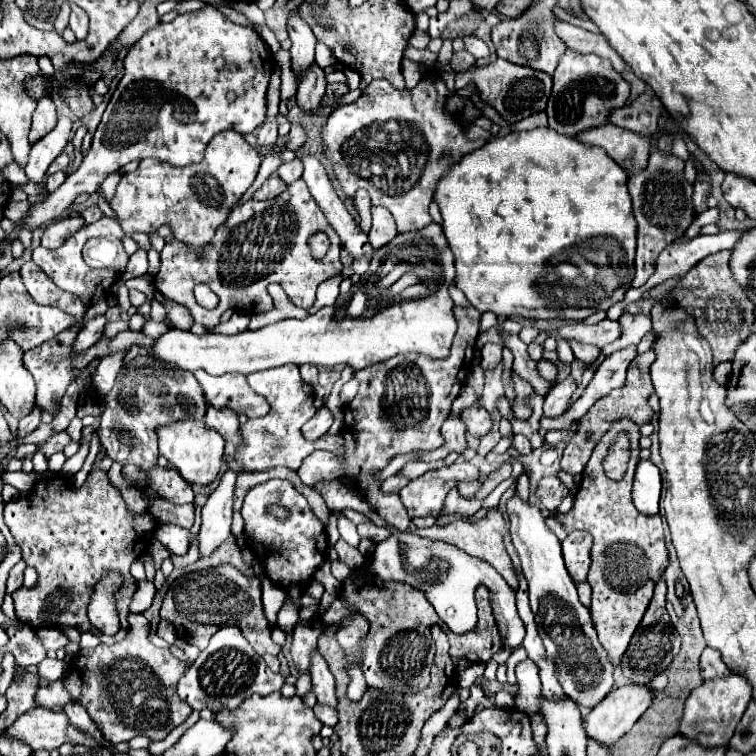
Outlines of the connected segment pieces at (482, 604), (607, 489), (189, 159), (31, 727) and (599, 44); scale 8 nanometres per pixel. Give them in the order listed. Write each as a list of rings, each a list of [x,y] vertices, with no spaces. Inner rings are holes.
[[[485,585],[477,587],[477,611],[477,625],[473,631],[461,637],[459,655],[469,659],[471,663],[487,663],[493,657],[493,653],[497,653],[503,647],[503,641],[499,637],[499,629],[491,613],[489,591]]]
[[[623,417],[615,421],[601,441],[595,445],[593,455],[583,471],[583,481],[579,491],[575,493],[575,503],[569,513],[555,515],[555,519],[567,529],[567,531],[587,531],[593,537],[593,549],[591,549],[591,569],[589,569],[589,585],[593,589],[593,601],[591,601],[591,617],[599,635],[599,641],[609,651],[611,661],[619,663],[623,657],[623,651],[627,649],[635,629],[639,627],[647,605],[653,597],[653,587],[663,575],[665,567],[669,565],[669,551],[665,545],[663,535],[663,523],[661,515],[643,515],[635,509],[631,501],[631,485],[635,467],[639,461],[639,425],[635,425],[631,419]],[[619,431],[631,433],[631,461],[629,461],[629,473],[623,481],[615,483],[609,481],[603,473],[603,457],[605,449],[609,449],[613,437]]]
[[[207,5],[201,11],[181,13],[171,23],[159,23],[157,27],[149,29],[125,57],[125,75],[103,113],[103,119],[93,135],[93,145],[83,157],[81,167],[71,173],[59,189],[49,193],[47,199],[31,203],[29,213],[15,223],[15,231],[5,235],[5,241],[13,243],[19,237],[21,227],[35,231],[37,227],[61,217],[77,195],[97,193],[107,175],[115,173],[131,161],[155,157],[183,167],[199,163],[209,141],[225,129],[233,129],[241,135],[253,133],[265,121],[265,93],[271,73],[271,51],[259,33],[251,27],[241,27],[227,21],[213,5]]]
[[[37,707],[35,711],[27,711],[27,715],[21,715],[5,731],[5,735],[23,739],[29,747],[33,747],[33,751],[35,749],[53,751],[63,743],[79,743],[91,749],[99,747],[91,735],[85,735],[79,727],[71,725],[65,713],[55,713],[51,709],[41,707]]]
[[[559,21],[559,25],[555,25],[555,33],[561,41],[565,41],[567,47],[579,51],[579,53],[595,53],[599,57],[605,57],[613,63],[615,71],[623,73],[625,69],[625,61],[611,49],[611,45],[607,43],[607,39],[603,35],[595,35],[595,33],[589,33],[581,27],[575,27],[571,23],[565,23],[565,21]]]

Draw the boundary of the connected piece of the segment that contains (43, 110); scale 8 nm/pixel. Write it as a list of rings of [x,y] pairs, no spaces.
[[[39,99],[37,101],[37,109],[31,121],[31,131],[29,131],[29,141],[37,143],[39,139],[43,139],[57,123],[57,111],[51,99]]]

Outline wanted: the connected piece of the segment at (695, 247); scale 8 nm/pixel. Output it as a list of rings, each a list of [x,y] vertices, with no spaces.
[[[721,231],[717,235],[697,235],[693,239],[681,239],[667,245],[665,251],[659,255],[655,273],[643,287],[653,289],[659,283],[683,277],[703,257],[719,253],[723,249],[731,249],[741,233],[743,231]]]

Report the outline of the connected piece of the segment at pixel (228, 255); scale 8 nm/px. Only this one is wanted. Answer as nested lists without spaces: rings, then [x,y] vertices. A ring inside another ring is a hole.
[[[299,179],[287,187],[283,195],[275,201],[249,201],[249,207],[237,205],[227,223],[219,227],[215,239],[209,243],[205,255],[195,255],[185,243],[171,241],[161,251],[161,271],[157,273],[155,287],[169,299],[185,305],[195,323],[205,327],[215,327],[223,311],[247,311],[247,313],[261,313],[273,309],[273,299],[267,291],[271,283],[279,283],[293,305],[309,309],[315,301],[315,291],[319,283],[325,279],[339,275],[343,265],[339,261],[341,243],[327,219],[323,219],[317,203],[311,199],[307,185]],[[315,233],[327,233],[329,237],[329,251],[325,261],[315,259],[309,249],[309,237]],[[195,283],[205,283],[211,291],[219,297],[219,305],[213,311],[203,309],[195,297],[193,287]]]

